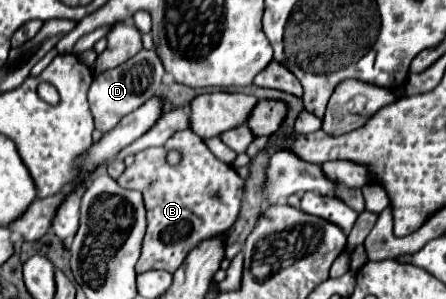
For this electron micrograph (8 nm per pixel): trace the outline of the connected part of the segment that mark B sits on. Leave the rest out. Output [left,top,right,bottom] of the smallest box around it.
[117,129,245,275]

